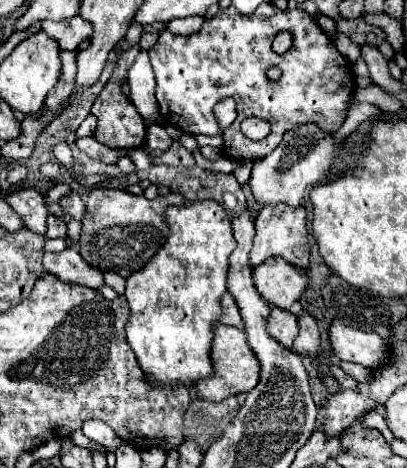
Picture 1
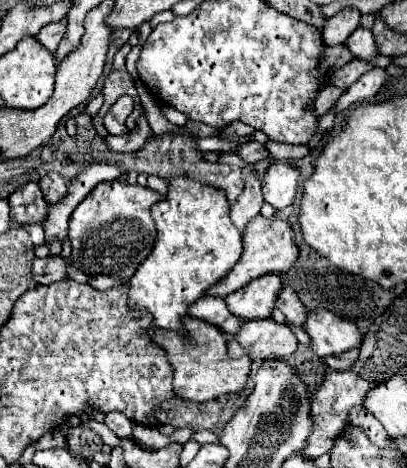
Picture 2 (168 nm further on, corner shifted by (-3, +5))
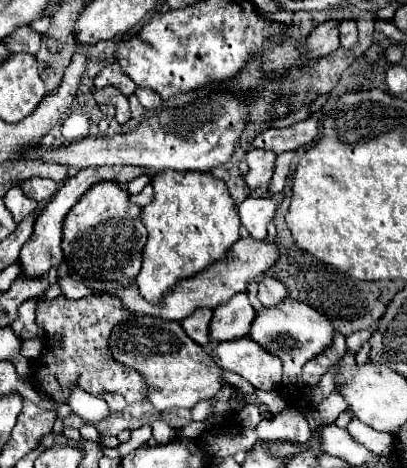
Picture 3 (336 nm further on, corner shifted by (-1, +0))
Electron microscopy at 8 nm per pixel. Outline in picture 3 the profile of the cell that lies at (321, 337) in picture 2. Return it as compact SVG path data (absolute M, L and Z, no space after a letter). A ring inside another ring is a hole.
M283 299L275 307L263 307L257 311L251 329L247 337L251 337L257 345L261 345L267 353L279 357L283 361L283 383L285 385L299 385L301 377L301 367L321 353L327 345L331 345L331 335L333 335L333 325L329 323L327 317L317 313L313 307L307 303L295 301L295 299Z

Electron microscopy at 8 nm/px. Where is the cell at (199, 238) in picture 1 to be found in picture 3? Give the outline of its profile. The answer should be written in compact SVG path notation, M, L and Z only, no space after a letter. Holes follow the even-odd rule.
M165 170L153 175L151 187L155 197L141 211L141 221L149 235L143 247L143 267L137 275L137 285L141 295L147 301L159 303L163 295L169 289L173 289L173 285L179 279L193 277L213 261L221 261L223 257L227 257L227 249L239 239L239 215L227 185L221 179L215 179L213 175L209 175L208 172Z

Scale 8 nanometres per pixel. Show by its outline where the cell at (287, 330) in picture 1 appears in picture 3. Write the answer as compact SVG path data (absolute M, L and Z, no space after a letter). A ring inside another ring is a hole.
M249 337L219 343L211 351L213 361L223 371L233 371L245 377L261 391L271 391L281 383L279 357L271 357L265 349L259 349Z

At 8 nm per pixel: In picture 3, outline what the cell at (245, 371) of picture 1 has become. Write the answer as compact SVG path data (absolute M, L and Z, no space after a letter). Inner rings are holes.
M131 317L119 325L109 337L109 353L115 361L135 369L145 377L145 399L157 409L167 411L175 407L195 407L199 401L215 397L221 389L221 373L201 345L195 345L177 321L165 321L159 317Z

